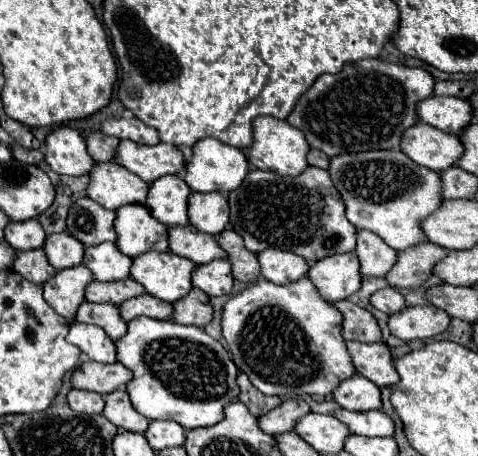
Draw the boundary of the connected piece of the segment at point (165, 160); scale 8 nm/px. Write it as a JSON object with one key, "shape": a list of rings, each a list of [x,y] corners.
{"shape":[[[121,140],[115,150],[115,162],[137,174],[141,180],[151,184],[165,174],[181,174],[185,168],[183,154],[173,144],[137,144],[131,140]]]}

